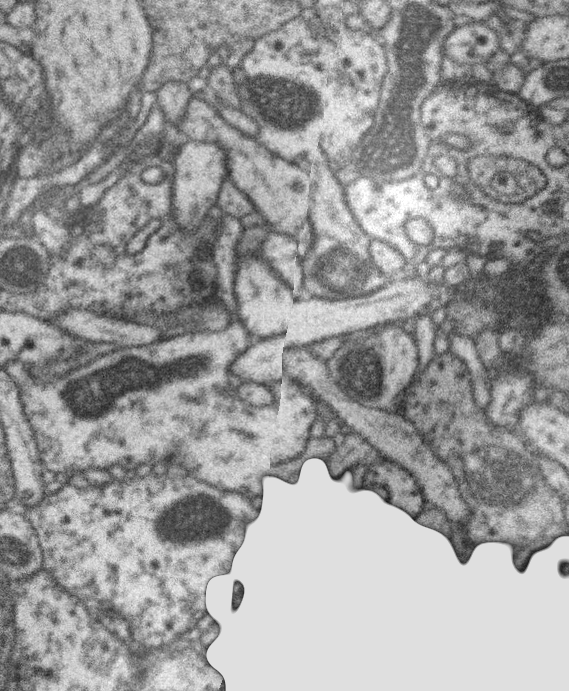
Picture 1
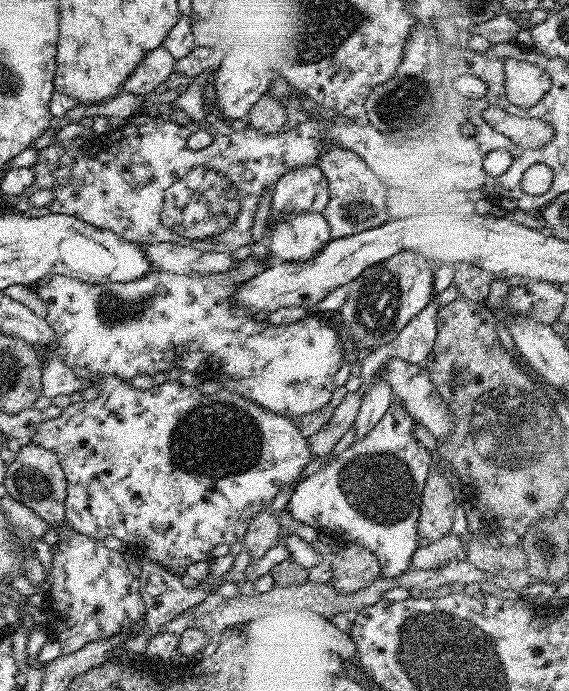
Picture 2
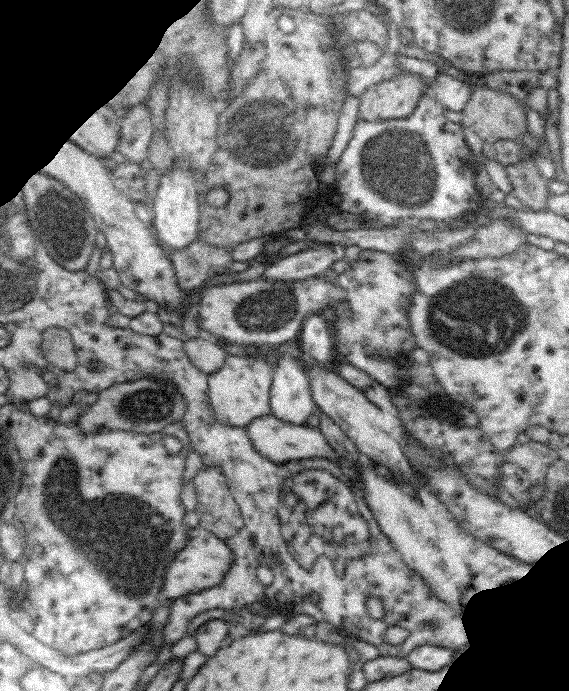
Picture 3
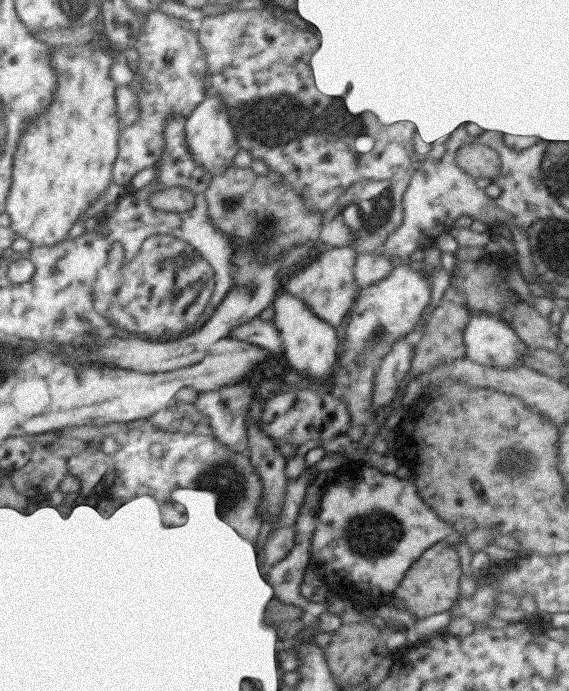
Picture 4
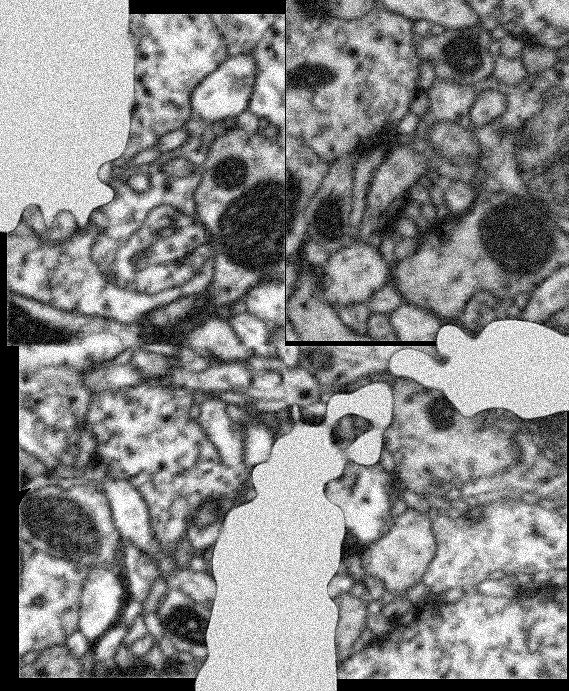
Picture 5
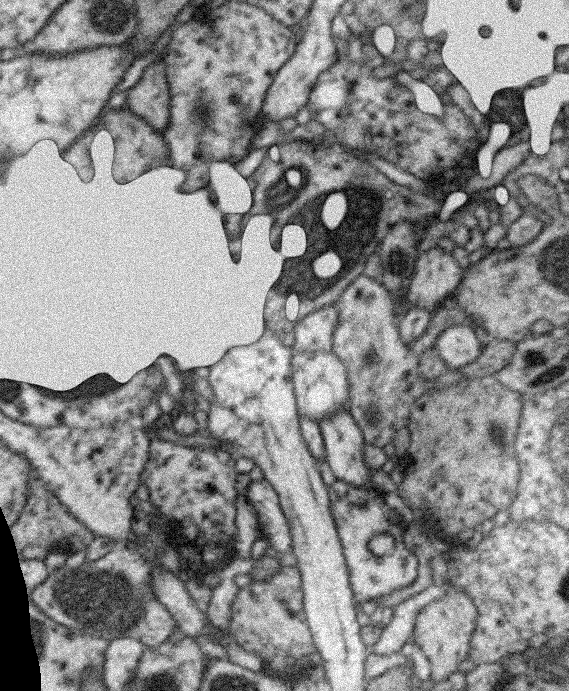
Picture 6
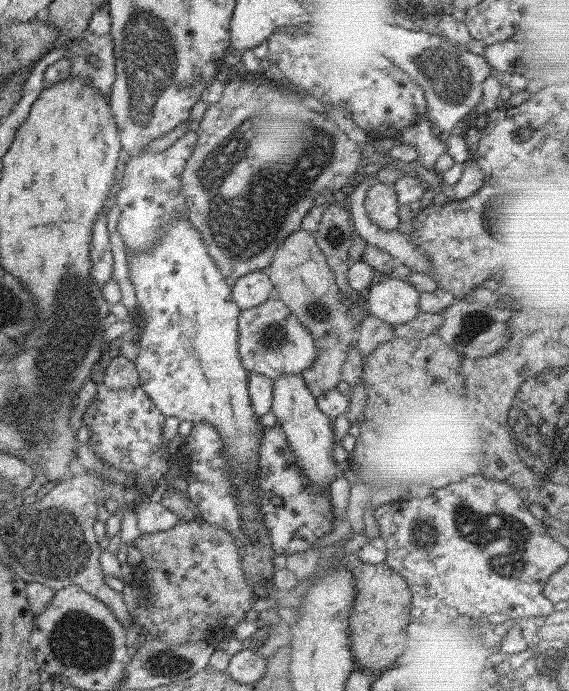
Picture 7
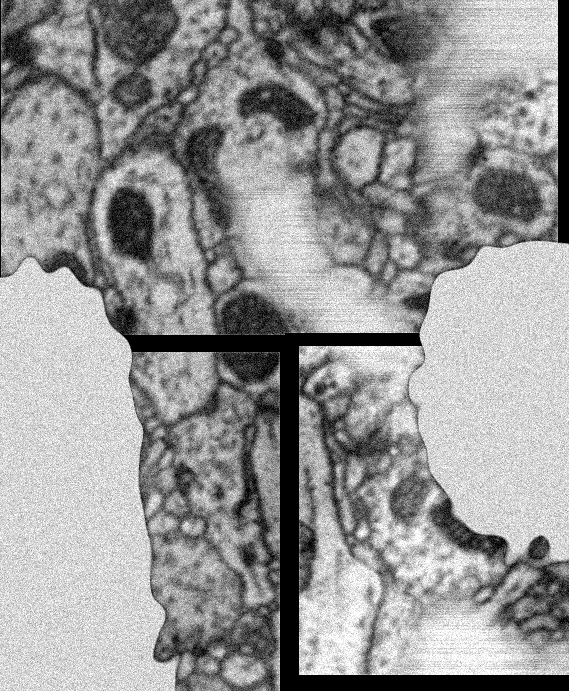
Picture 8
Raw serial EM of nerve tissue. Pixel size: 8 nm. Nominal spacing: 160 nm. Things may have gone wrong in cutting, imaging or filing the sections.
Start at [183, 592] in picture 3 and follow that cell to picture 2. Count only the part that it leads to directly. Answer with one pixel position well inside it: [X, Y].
[243, 77]

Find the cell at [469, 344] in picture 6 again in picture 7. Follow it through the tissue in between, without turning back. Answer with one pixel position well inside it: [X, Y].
[395, 302]

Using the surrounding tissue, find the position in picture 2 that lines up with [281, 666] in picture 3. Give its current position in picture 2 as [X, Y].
[119, 60]

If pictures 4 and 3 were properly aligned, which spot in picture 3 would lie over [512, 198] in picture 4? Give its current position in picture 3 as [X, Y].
[65, 307]

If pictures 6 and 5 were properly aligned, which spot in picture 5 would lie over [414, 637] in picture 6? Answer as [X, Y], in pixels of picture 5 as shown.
[363, 572]

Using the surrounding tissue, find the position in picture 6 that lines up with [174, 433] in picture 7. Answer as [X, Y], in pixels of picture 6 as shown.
[234, 481]

